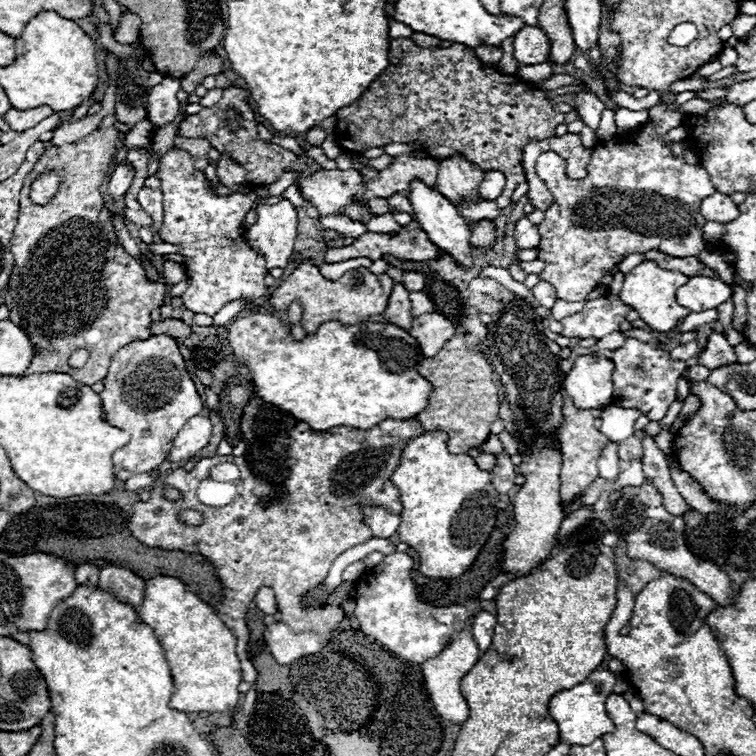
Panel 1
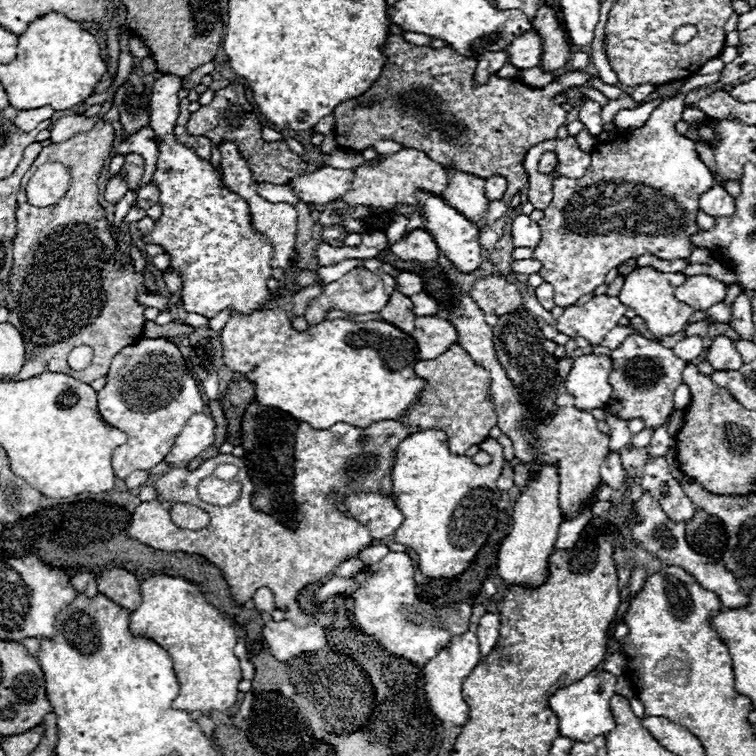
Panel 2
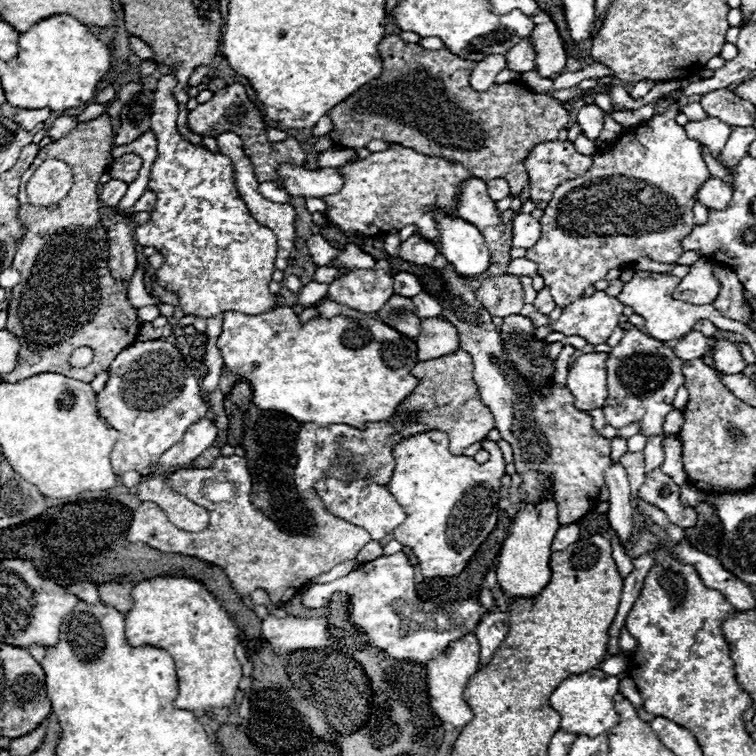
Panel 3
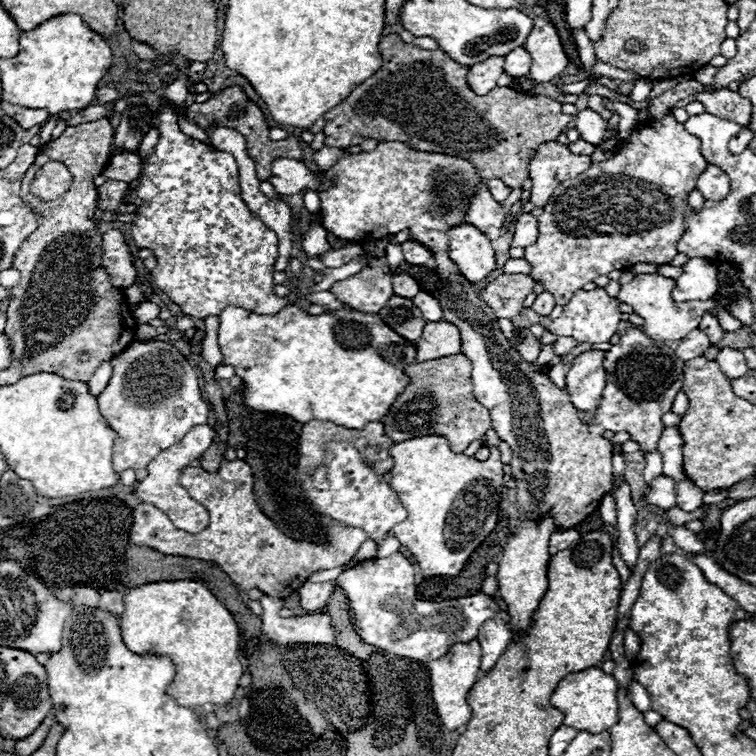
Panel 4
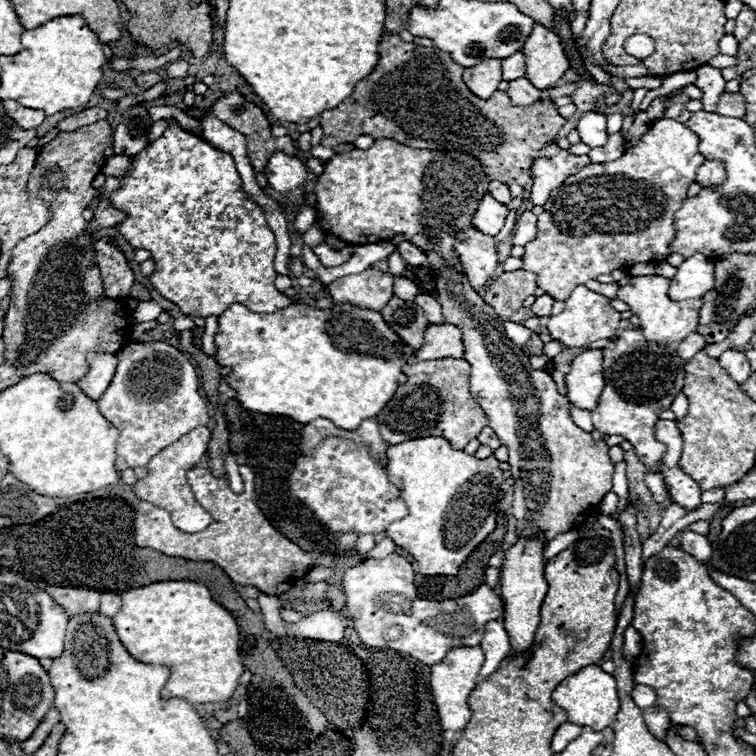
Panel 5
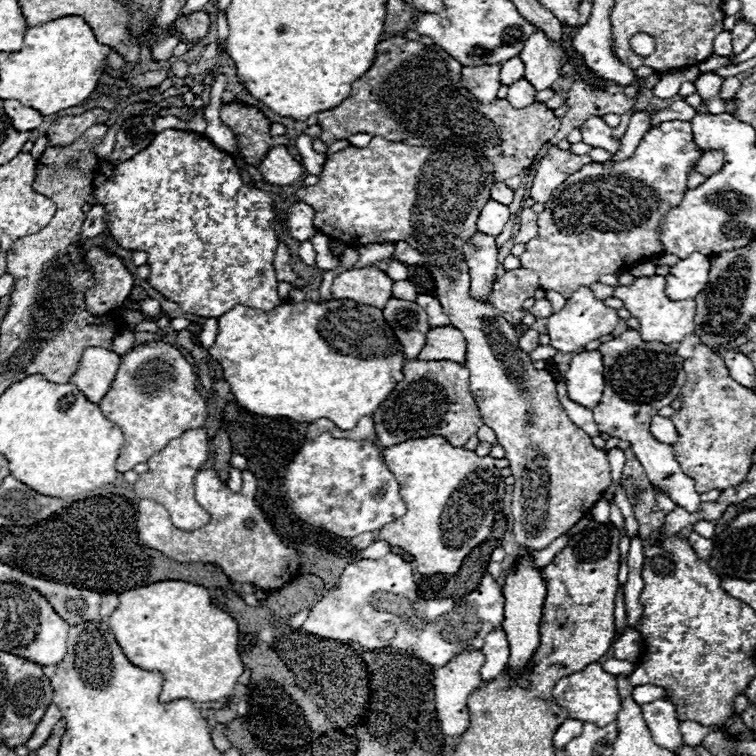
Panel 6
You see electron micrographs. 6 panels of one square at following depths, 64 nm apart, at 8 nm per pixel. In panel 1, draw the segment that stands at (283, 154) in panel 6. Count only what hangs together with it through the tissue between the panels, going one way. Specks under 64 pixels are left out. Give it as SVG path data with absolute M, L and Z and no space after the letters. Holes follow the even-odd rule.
M318 170L306 178L300 178L298 182L300 194L304 200L308 200L320 216L342 212L342 206L354 202L354 194L364 192L360 172L350 170Z

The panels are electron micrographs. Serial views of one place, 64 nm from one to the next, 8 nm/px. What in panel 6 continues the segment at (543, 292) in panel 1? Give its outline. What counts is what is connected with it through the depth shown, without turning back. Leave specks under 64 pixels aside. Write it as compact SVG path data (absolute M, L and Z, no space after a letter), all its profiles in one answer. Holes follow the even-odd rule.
M546 298L536 300L536 304L532 306L530 312L532 312L536 318L548 318L548 316L552 316L552 308L550 308L550 302L548 302Z

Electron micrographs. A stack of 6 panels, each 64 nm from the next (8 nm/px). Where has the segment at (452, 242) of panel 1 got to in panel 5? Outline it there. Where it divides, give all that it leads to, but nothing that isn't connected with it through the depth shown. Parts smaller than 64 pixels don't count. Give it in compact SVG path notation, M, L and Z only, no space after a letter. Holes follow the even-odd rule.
M472 228L472 232L462 232L456 242L456 254L464 264L464 272L468 272L472 288L480 294L488 286L498 266L494 236L482 234L476 228Z

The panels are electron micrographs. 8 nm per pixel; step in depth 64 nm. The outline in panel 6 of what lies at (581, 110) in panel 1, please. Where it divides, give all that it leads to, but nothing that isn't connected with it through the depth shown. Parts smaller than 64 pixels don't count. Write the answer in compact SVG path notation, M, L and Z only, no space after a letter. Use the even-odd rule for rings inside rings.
M590 116L580 128L580 132L584 142L594 148L604 148L612 154L616 154L622 148L622 142L612 138L612 128L600 116Z

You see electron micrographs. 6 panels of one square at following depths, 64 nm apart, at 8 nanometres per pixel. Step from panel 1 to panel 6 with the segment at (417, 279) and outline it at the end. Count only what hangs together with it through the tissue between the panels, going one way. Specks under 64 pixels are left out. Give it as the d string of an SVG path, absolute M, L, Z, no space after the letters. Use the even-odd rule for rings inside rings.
M398 280L392 284L392 298L416 302L416 296L418 296L418 292L416 292L414 284L410 284L408 280Z

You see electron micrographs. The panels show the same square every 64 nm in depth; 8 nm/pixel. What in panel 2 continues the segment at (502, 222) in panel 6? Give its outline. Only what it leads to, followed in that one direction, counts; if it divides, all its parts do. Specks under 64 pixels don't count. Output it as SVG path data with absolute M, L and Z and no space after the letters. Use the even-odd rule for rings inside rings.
M454 172L452 180L444 192L446 202L456 208L462 216L484 228L484 212L488 210L490 200L484 196L484 180L466 172Z

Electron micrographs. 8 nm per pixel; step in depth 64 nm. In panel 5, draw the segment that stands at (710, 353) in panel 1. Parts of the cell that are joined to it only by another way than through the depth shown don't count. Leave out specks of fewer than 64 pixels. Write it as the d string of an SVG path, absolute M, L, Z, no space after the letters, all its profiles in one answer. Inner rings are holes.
M726 350L720 358L720 364L722 368L732 376L732 380L736 380L738 384L744 384L750 376L752 376L752 368L750 368L750 362L748 358L738 352L738 350Z

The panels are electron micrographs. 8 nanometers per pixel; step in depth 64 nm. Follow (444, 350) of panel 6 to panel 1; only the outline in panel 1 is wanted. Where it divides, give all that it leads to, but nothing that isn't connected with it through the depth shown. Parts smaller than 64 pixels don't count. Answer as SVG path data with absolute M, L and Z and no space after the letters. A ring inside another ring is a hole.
M432 312L432 314L416 316L414 324L410 328L410 334L418 340L418 344L422 348L422 356L432 358L432 356L436 356L436 352L442 350L442 346L452 336L456 336L456 328L448 318Z

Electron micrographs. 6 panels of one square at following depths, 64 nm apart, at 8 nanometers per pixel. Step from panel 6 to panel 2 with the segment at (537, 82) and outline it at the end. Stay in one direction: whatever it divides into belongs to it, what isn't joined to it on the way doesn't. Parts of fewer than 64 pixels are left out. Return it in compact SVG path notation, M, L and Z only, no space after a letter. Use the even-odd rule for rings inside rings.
M542 6L536 12L532 24L536 34L542 38L542 58L540 58L542 70L554 72L564 68L570 54L570 42L560 22L556 20L554 10L550 6Z

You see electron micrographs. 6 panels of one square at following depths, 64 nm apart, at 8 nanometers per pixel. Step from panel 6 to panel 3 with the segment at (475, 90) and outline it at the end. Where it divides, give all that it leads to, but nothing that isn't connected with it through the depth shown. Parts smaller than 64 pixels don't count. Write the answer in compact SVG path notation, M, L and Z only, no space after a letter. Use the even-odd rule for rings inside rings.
M486 56L482 62L478 62L470 74L470 86L476 92L486 92L494 82L496 76L506 68L504 56Z

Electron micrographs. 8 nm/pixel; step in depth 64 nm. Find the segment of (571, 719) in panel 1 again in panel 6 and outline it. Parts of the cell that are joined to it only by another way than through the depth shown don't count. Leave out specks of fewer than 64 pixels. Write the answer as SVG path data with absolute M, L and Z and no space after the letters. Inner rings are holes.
M592 662L584 670L564 676L562 680L558 680L552 694L554 694L556 702L570 714L570 718L582 720L582 722L594 722L598 726L606 726L606 724L614 722L622 708L620 706L622 700L618 696L618 688L616 688L616 676L606 672L600 662Z

